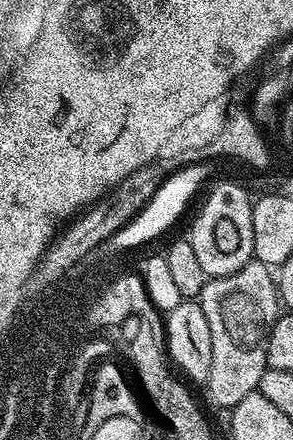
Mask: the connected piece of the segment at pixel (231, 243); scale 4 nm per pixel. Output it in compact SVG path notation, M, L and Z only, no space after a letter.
M219 183L207 195L207 204L199 211L199 216L191 223L189 238L197 252L201 269L209 277L232 275L246 263L252 262L253 249L253 200L247 191L239 190L239 183Z

